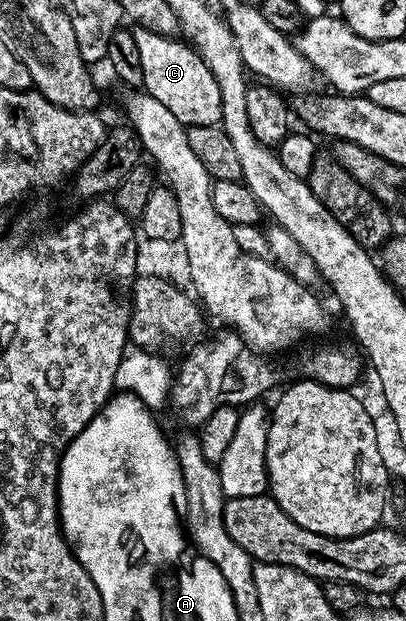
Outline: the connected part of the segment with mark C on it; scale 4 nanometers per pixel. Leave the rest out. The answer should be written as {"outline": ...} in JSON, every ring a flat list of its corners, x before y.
{"outline":[[136,27,134,36,141,56,145,92,157,98,186,126,209,126,222,121,221,90,209,66,199,57,190,43,175,36,162,36,148,28]]}

